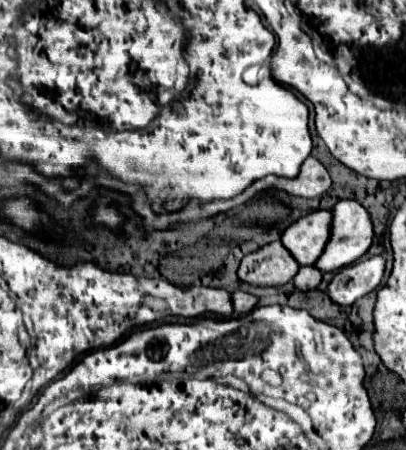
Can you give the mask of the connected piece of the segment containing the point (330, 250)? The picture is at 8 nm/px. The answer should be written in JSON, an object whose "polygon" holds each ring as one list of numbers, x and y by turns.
{"polygon":[[344,199,338,201,336,207,332,209,334,219,332,219,332,235,330,241,322,253,322,257,314,263,320,271,338,271,346,265,352,265,356,259,360,259,372,245,374,239,374,225,372,225,372,217,368,213,368,209,358,203,356,199]]}

